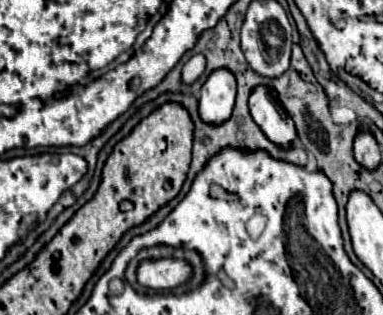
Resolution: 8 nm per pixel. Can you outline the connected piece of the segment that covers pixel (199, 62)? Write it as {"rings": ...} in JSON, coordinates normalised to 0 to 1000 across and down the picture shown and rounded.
{"rings":[[[507,175],[507,181],[480,206],[475,251],[480,251],[486,263],[512,257],[512,251],[533,232],[533,213],[538,213],[538,187],[533,187],[533,175]]]}

